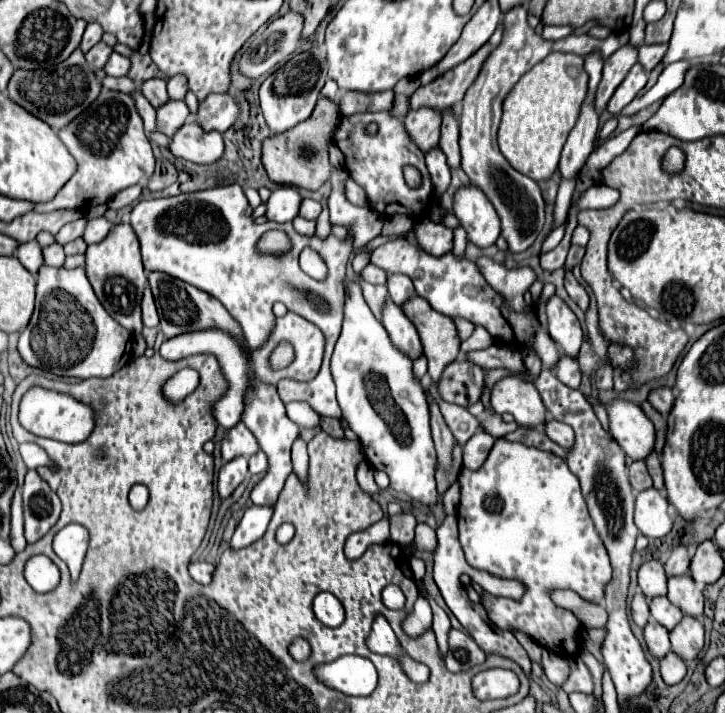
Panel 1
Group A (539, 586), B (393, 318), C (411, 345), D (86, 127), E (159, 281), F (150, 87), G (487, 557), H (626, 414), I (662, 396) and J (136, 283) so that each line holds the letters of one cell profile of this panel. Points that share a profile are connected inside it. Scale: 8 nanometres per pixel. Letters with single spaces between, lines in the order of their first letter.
A G
B C
D
E
F
H
I
J

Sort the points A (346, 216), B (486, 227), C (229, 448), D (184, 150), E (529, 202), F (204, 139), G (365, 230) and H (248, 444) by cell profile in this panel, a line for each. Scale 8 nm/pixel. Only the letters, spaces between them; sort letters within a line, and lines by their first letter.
A G
B
C H
D F
E

